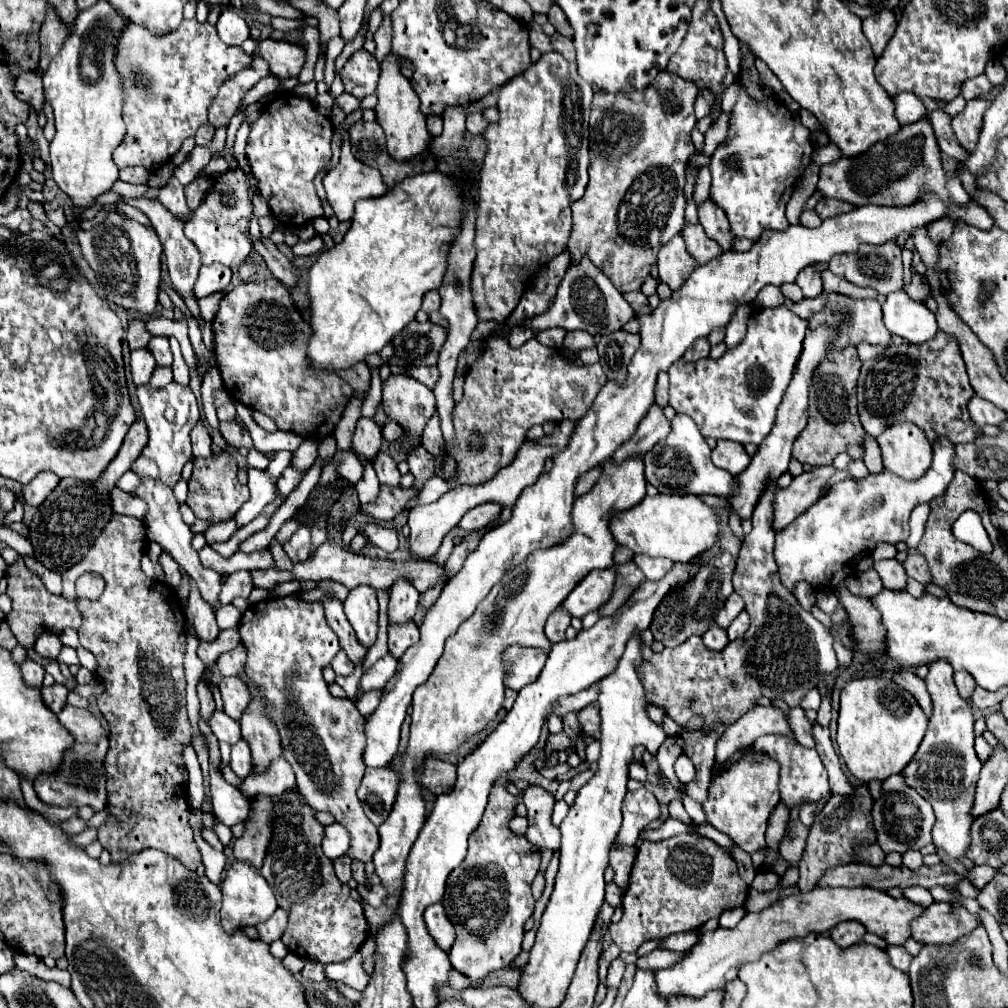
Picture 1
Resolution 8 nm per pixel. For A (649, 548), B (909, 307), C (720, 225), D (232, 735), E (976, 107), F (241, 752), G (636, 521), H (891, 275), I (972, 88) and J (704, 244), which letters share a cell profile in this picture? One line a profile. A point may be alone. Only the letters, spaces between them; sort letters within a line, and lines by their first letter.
A G
B
C
D
E
F
H
I
J

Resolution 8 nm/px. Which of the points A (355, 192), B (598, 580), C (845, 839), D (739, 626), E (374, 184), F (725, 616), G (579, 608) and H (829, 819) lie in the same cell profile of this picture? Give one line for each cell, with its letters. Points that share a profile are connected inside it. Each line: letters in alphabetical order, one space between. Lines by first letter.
A E
B G
C H
D
F

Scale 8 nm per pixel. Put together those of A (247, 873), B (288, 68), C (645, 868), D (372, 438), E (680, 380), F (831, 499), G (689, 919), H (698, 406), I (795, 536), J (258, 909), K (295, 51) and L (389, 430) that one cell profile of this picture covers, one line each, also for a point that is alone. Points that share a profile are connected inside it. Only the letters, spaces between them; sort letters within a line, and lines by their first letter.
A J
B K
C G
D
E H
F I
L

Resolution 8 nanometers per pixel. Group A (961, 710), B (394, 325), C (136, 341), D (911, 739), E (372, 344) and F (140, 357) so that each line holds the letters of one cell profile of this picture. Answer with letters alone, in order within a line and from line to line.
A
B E
C
D
F

